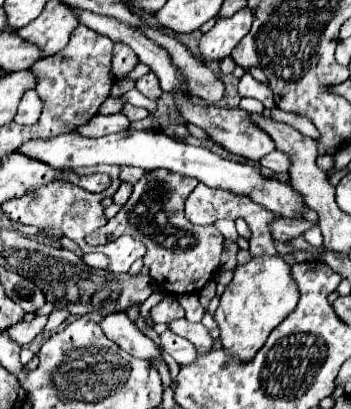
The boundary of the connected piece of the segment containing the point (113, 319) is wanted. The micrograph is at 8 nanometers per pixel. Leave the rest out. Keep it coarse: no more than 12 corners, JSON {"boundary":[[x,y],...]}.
{"boundary":[[125,312],[105,316],[103,334],[135,358],[159,358],[159,350]]}

